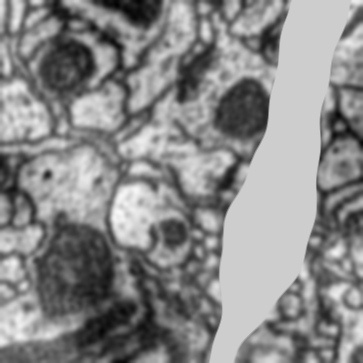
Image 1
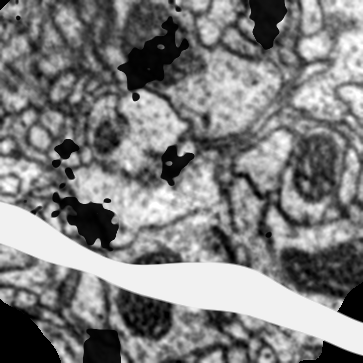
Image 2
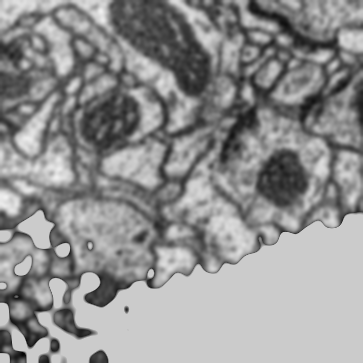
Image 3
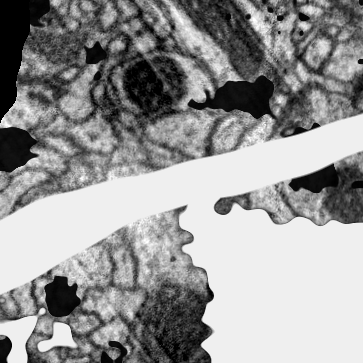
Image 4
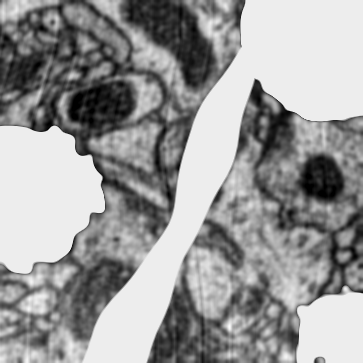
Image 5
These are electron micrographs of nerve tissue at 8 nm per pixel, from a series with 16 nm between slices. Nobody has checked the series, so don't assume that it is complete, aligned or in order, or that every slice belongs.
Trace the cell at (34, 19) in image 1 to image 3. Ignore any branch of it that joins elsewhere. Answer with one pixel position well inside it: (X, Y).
(91, 70)

